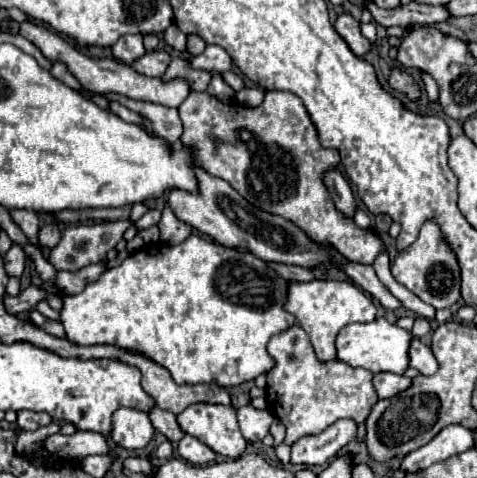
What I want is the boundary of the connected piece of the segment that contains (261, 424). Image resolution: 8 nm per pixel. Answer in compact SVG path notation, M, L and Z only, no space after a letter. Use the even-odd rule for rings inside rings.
M252 404L238 408L240 432L242 432L242 436L244 436L246 440L250 440L250 442L262 440L262 438L268 434L272 422L274 422L274 416L272 416L272 412L268 412L268 410L258 410L258 408L254 408Z

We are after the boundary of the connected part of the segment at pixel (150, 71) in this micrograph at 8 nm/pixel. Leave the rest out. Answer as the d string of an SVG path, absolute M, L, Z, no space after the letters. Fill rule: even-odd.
M154 50L154 52L146 52L144 56L140 56L138 60L132 62L132 68L138 72L138 74L144 74L144 76L150 76L150 78L160 78L166 70L170 62L170 56L168 52L164 50Z

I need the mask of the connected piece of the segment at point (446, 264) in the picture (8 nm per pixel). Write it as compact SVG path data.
M428 220L422 226L422 230L418 234L418 240L408 248L408 252L404 250L396 256L396 260L392 264L392 274L400 284L404 284L420 300L424 300L426 304L432 304L434 308L450 308L460 298L458 260L452 254L450 246L442 240L440 228L432 220Z

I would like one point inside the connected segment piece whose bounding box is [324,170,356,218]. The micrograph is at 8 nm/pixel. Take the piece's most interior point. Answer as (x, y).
(336, 184)

